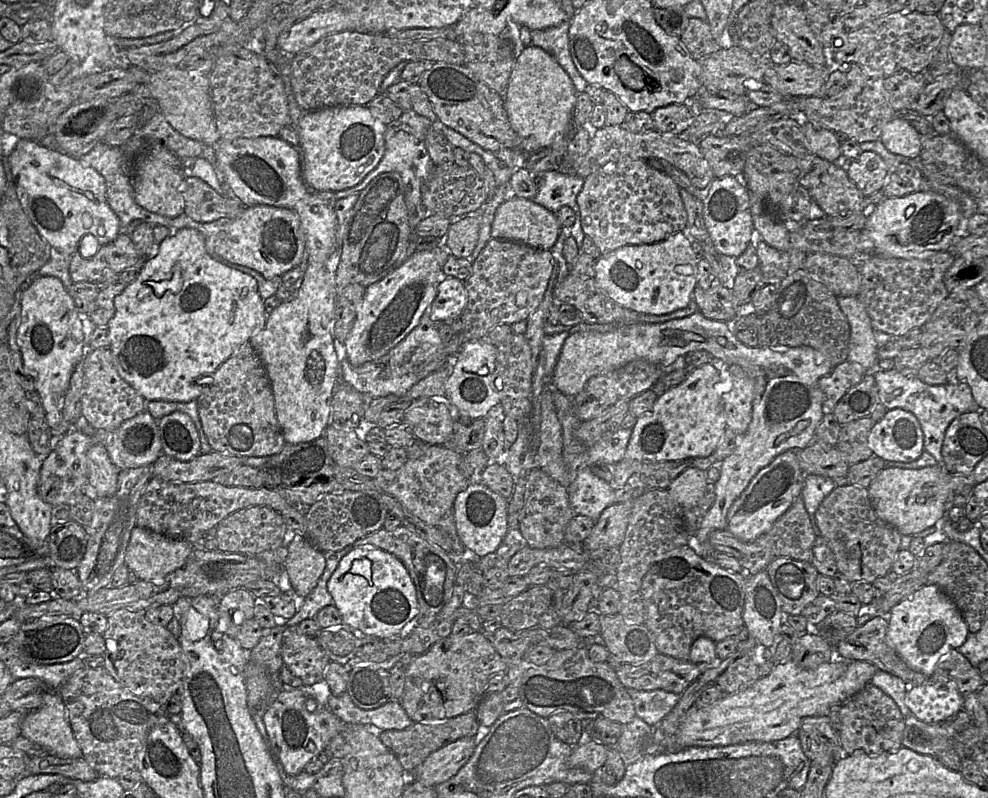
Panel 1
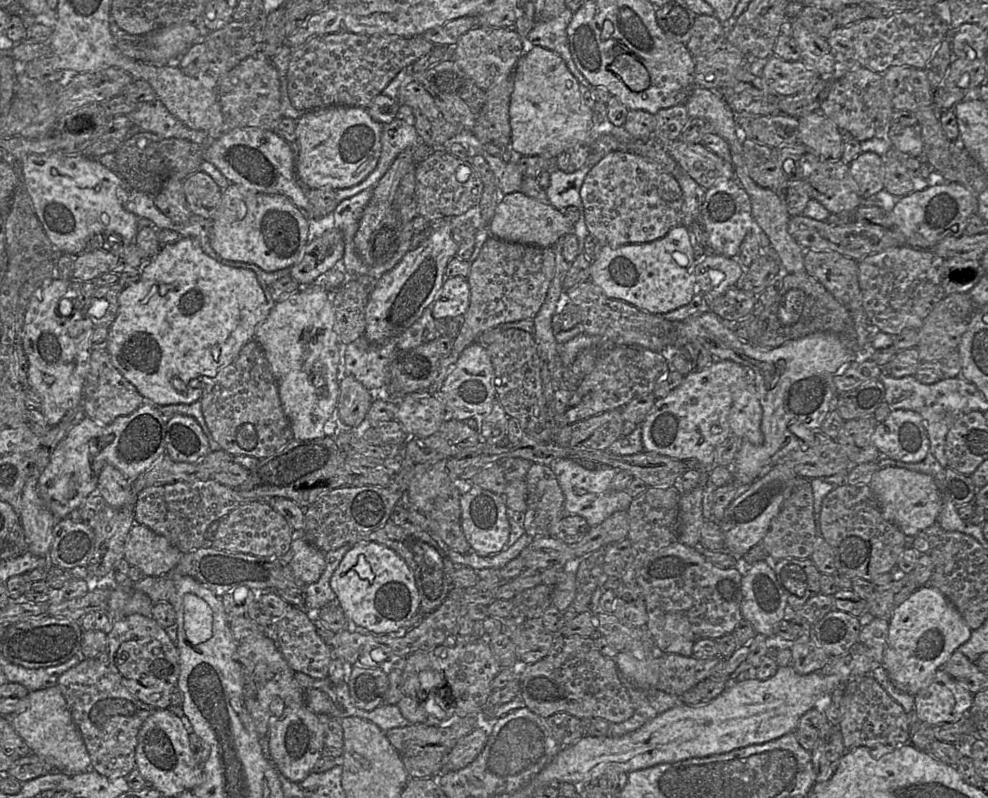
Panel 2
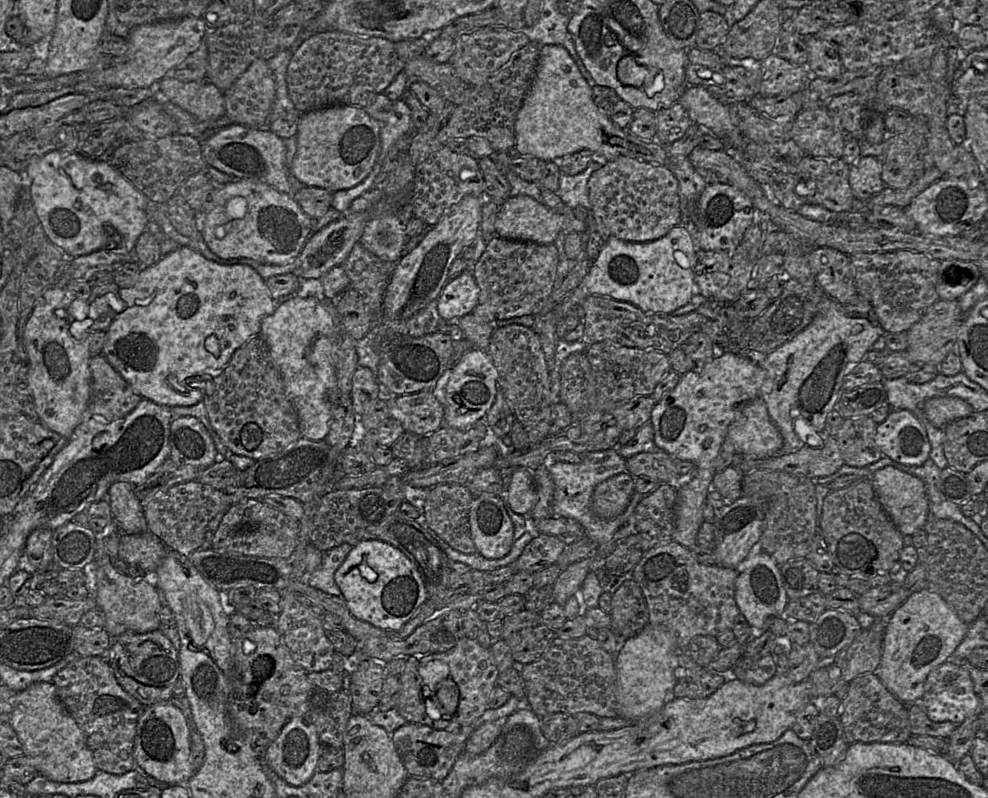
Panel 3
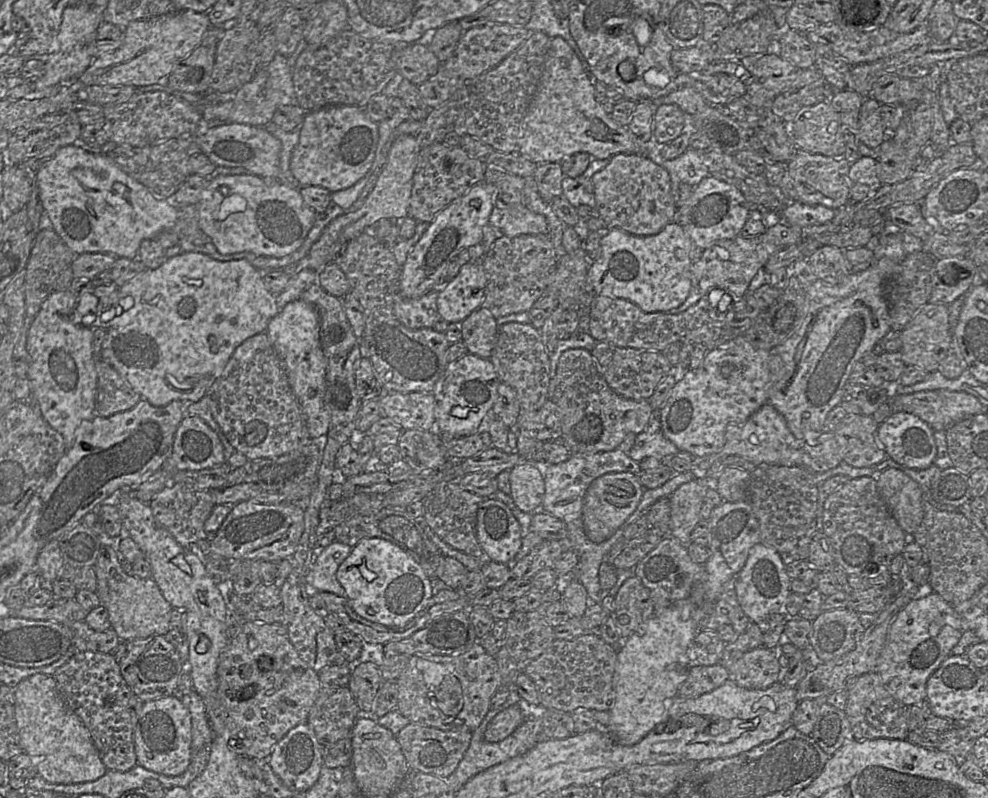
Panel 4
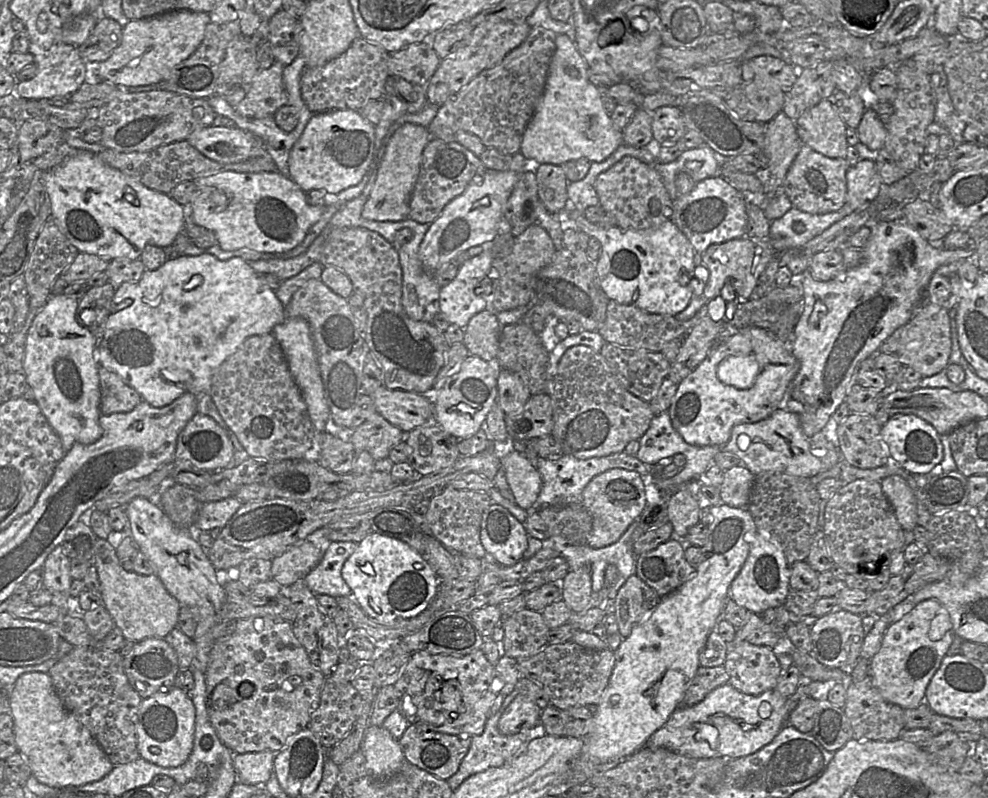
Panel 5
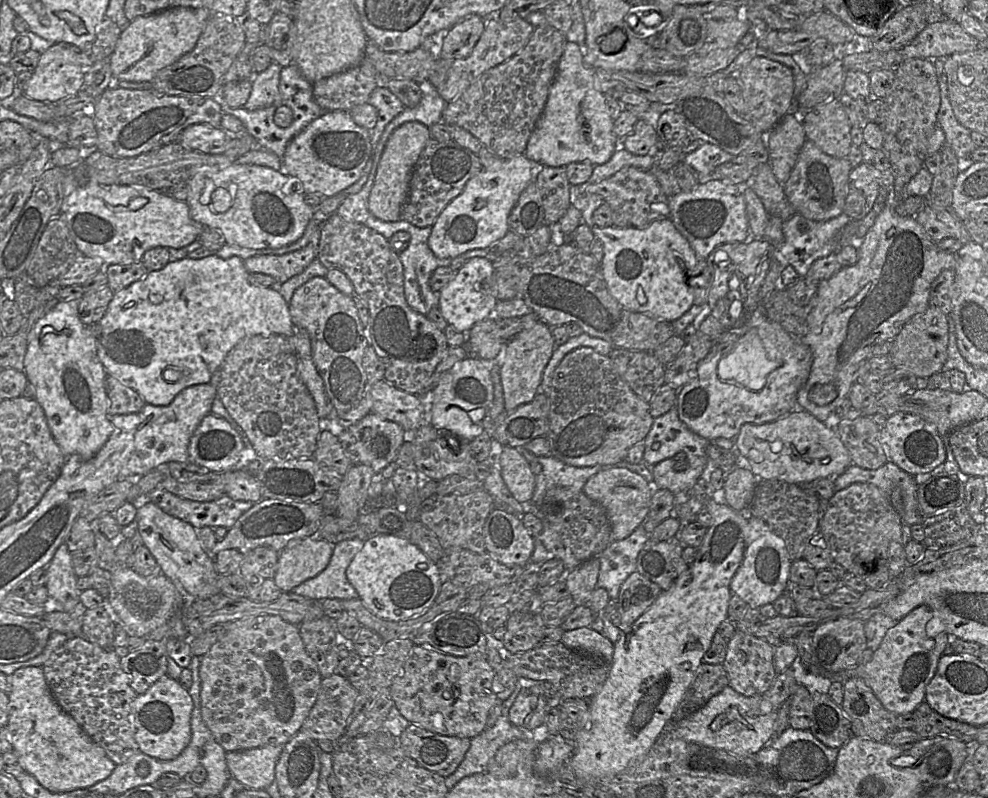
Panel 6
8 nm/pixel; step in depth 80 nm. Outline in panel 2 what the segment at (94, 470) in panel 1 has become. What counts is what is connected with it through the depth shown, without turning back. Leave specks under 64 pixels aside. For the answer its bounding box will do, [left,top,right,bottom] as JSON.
[97,465,137,509]

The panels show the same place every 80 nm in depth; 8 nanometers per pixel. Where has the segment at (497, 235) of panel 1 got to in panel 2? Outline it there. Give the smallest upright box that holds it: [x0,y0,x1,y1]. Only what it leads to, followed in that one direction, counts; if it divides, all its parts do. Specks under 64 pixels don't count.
[489,192,574,248]

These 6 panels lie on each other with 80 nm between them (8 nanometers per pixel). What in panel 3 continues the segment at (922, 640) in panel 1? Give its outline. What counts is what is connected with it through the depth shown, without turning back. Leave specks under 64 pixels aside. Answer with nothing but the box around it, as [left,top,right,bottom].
[874,589,969,705]

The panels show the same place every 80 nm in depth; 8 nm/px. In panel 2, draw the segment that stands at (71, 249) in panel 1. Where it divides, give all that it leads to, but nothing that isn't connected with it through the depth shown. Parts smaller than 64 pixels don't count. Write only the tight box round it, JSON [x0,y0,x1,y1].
[21,152,138,256]

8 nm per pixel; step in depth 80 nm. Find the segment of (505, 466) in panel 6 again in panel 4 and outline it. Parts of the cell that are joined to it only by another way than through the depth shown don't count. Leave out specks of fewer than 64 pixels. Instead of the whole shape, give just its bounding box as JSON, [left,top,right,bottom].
[510,463,545,514]

